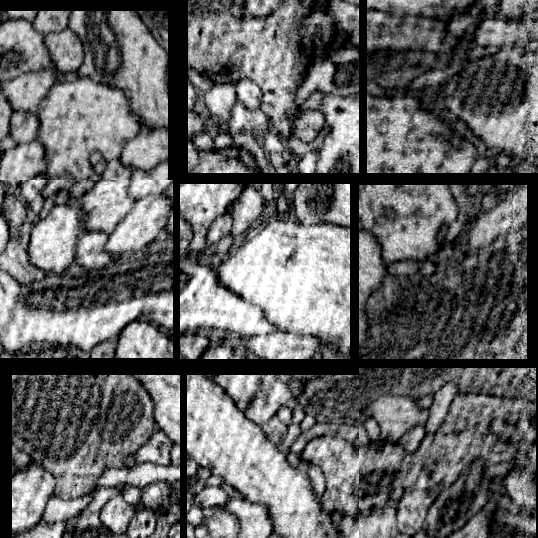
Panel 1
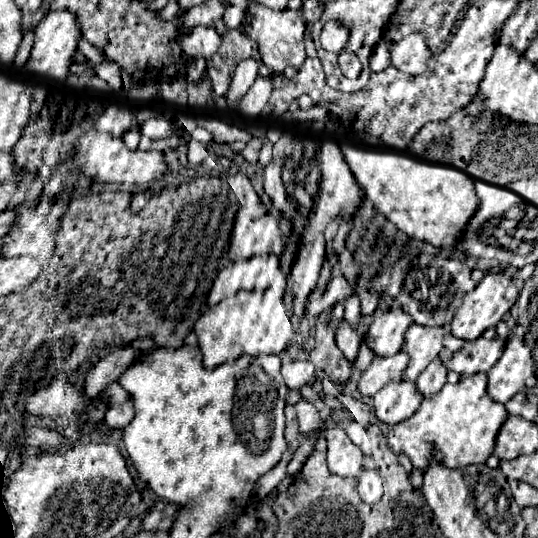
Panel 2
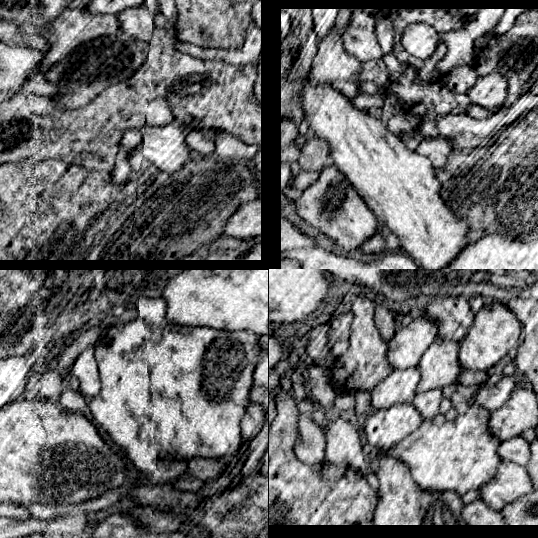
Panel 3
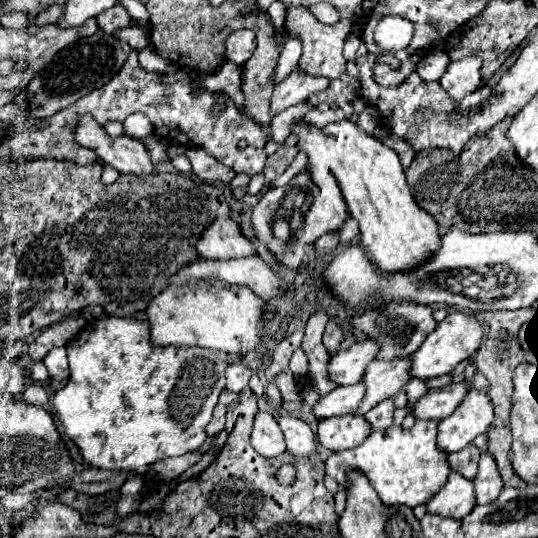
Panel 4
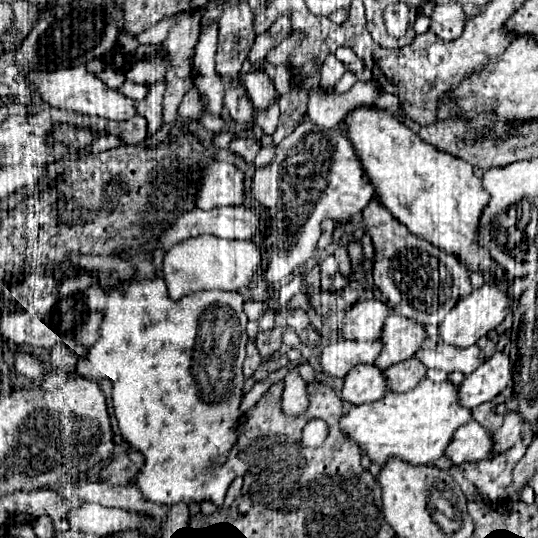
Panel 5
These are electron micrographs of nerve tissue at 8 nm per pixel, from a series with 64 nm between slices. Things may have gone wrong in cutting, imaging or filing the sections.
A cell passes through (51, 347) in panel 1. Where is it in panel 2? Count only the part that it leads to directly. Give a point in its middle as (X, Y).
(477, 154)

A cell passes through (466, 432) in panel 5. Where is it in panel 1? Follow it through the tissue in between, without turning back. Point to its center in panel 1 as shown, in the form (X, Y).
(25, 90)

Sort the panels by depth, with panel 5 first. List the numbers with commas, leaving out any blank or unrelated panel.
5, 2, 4, 3, 1

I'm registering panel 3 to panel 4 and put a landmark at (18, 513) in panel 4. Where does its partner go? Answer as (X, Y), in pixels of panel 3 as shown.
(63, 522)

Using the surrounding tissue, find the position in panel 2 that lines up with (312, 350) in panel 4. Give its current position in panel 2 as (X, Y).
(354, 318)

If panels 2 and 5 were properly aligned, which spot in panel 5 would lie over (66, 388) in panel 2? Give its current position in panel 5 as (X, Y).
(37, 297)

